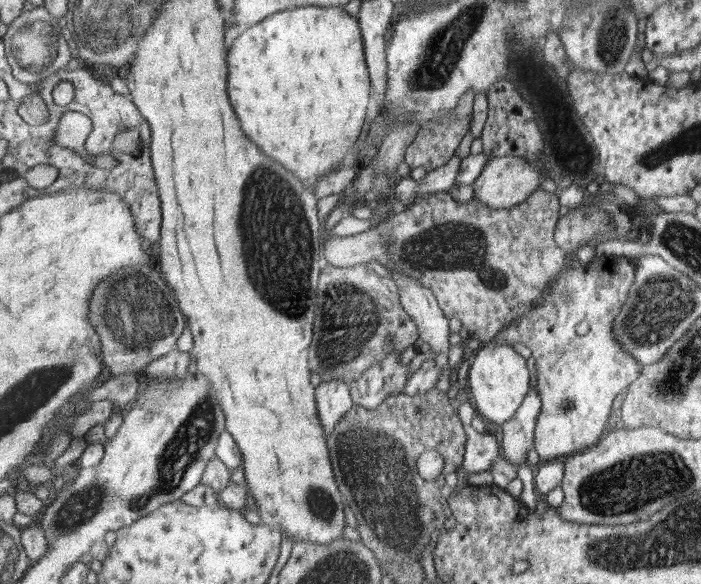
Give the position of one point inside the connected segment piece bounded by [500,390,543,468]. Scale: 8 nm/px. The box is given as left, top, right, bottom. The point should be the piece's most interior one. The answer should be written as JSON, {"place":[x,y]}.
{"place":[518,434]}

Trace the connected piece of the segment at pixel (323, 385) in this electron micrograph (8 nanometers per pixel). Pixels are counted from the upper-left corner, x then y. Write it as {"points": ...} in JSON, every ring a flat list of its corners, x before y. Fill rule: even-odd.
{"points":[[343,380,321,381,316,387,316,402,328,439,343,416,353,408,350,386]]}

